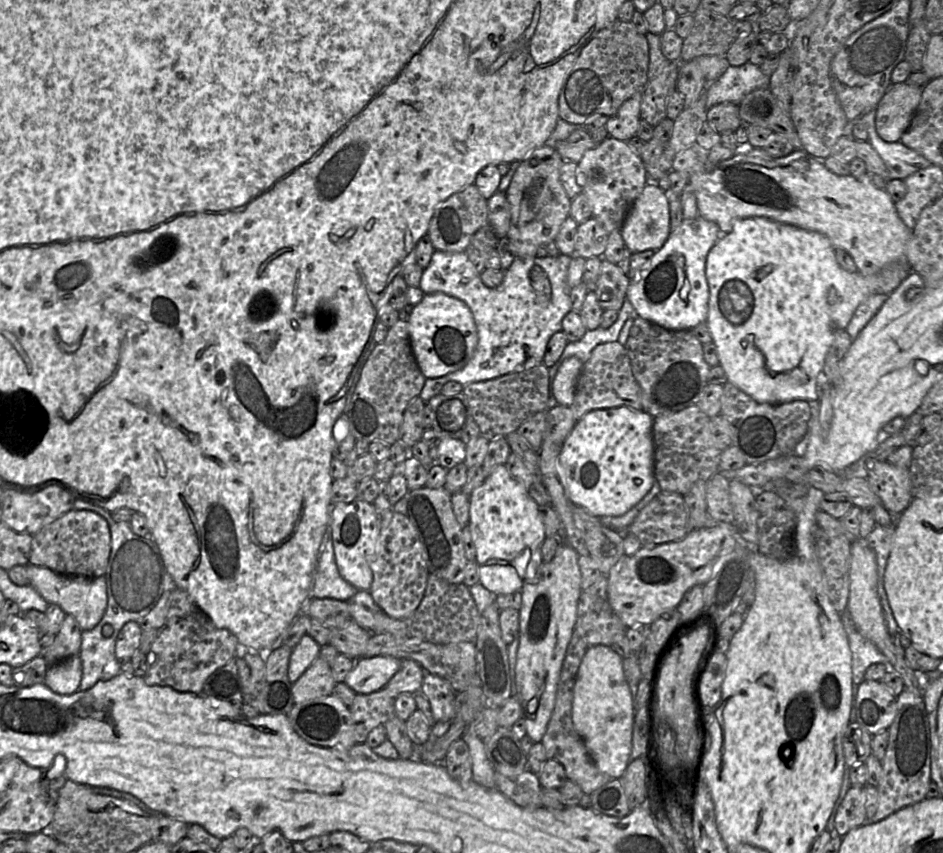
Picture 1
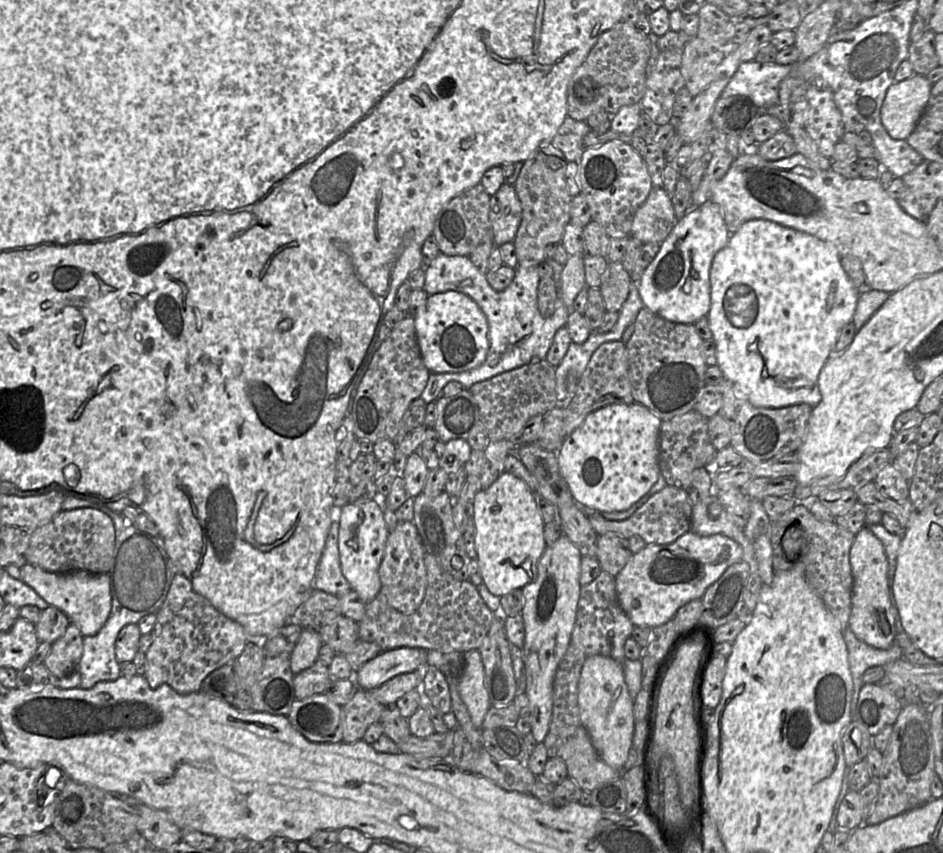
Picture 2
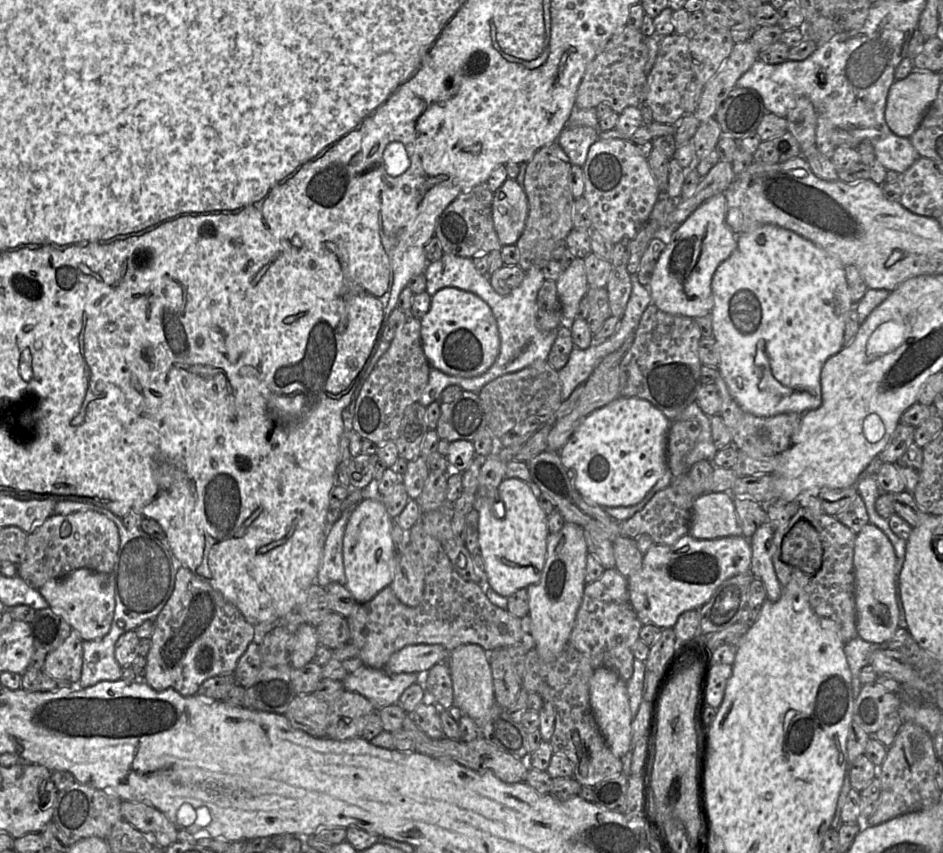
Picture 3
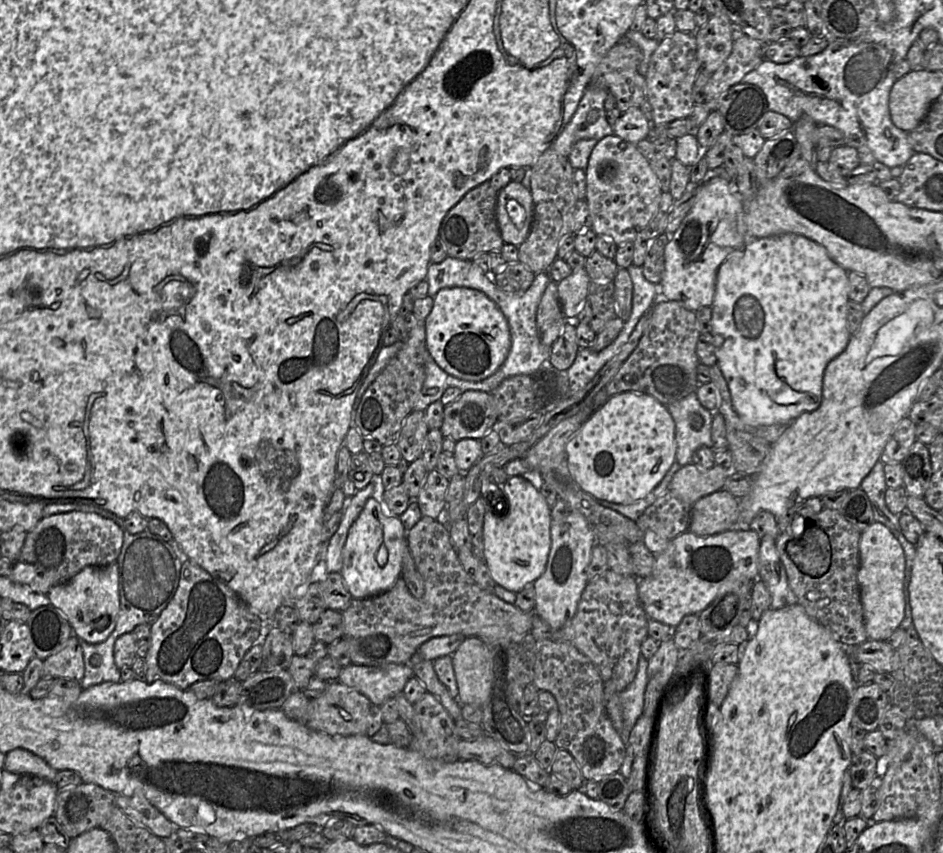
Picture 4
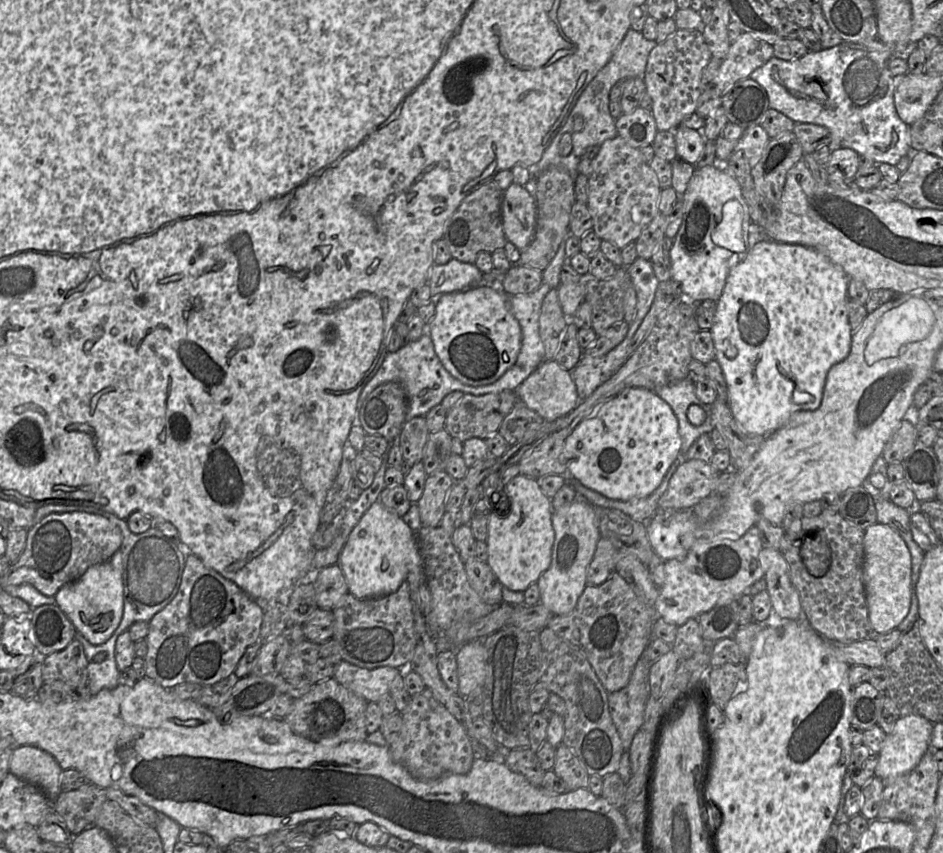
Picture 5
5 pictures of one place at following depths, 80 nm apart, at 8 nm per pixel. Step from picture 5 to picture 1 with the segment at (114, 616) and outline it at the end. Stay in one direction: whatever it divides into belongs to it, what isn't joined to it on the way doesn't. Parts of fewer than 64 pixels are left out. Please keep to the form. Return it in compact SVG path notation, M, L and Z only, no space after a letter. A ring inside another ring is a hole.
M27 565L32 586L49 604L56 604L74 617L82 631L93 629L102 619L107 607L107 586L104 576L86 578L60 575L46 567Z

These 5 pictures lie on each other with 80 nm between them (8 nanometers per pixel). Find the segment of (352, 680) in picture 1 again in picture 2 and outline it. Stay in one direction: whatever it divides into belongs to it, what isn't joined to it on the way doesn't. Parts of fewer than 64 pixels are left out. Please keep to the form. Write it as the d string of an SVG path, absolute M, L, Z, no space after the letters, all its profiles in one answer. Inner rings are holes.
M400 647L382 651L363 664L354 673L353 680L358 689L369 691L397 675L423 670L426 661L427 650L425 649Z

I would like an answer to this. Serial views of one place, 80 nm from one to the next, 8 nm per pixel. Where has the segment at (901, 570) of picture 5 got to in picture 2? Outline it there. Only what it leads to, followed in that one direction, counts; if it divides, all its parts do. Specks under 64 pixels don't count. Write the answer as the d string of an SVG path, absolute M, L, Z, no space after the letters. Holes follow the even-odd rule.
M864 526L857 534L850 550L853 576L849 628L857 638L878 649L888 649L897 633L888 588L888 559L882 542Z

